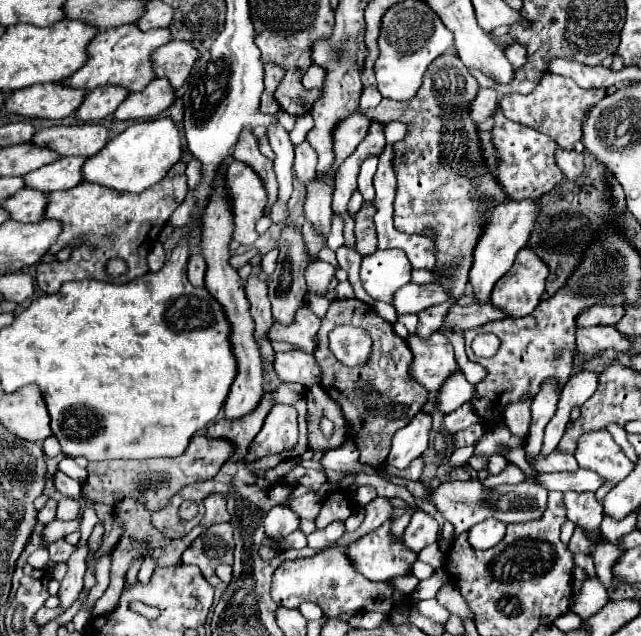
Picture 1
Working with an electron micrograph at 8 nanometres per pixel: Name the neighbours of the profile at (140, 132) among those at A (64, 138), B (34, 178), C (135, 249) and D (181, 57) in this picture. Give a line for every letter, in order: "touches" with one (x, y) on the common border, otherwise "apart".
A: touches (100, 149)
B: touches (81, 169)
C: touches (130, 192)
D: apart

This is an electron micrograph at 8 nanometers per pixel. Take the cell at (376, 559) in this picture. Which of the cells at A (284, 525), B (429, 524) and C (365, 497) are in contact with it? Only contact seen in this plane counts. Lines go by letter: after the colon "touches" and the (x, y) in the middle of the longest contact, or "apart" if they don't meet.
A: apart
B: touches (407, 548)
C: apart

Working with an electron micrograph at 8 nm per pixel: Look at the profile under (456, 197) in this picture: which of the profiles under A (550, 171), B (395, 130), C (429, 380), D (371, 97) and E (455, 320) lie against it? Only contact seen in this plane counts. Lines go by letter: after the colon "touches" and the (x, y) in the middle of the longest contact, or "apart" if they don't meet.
A: touches (502, 186)
B: touches (403, 135)
C: touches (425, 337)
D: touches (371, 107)
E: touches (446, 314)

